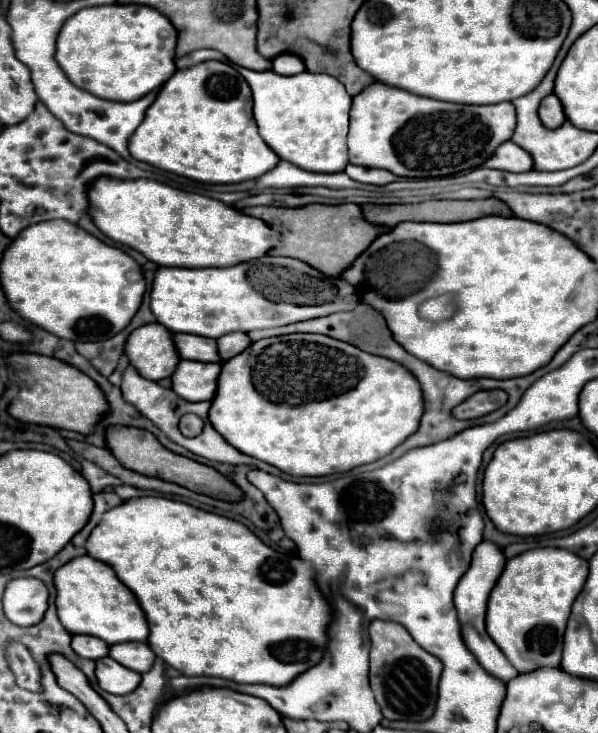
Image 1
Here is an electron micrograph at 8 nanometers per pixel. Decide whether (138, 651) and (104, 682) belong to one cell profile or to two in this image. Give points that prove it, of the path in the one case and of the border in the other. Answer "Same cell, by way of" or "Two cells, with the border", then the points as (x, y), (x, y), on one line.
Two cells, with the border (109, 655), (111, 658), (114, 658), (117, 662), (120, 662), (123, 666), (129, 667), (131, 670), (139, 672), (139, 674), (142, 675)

